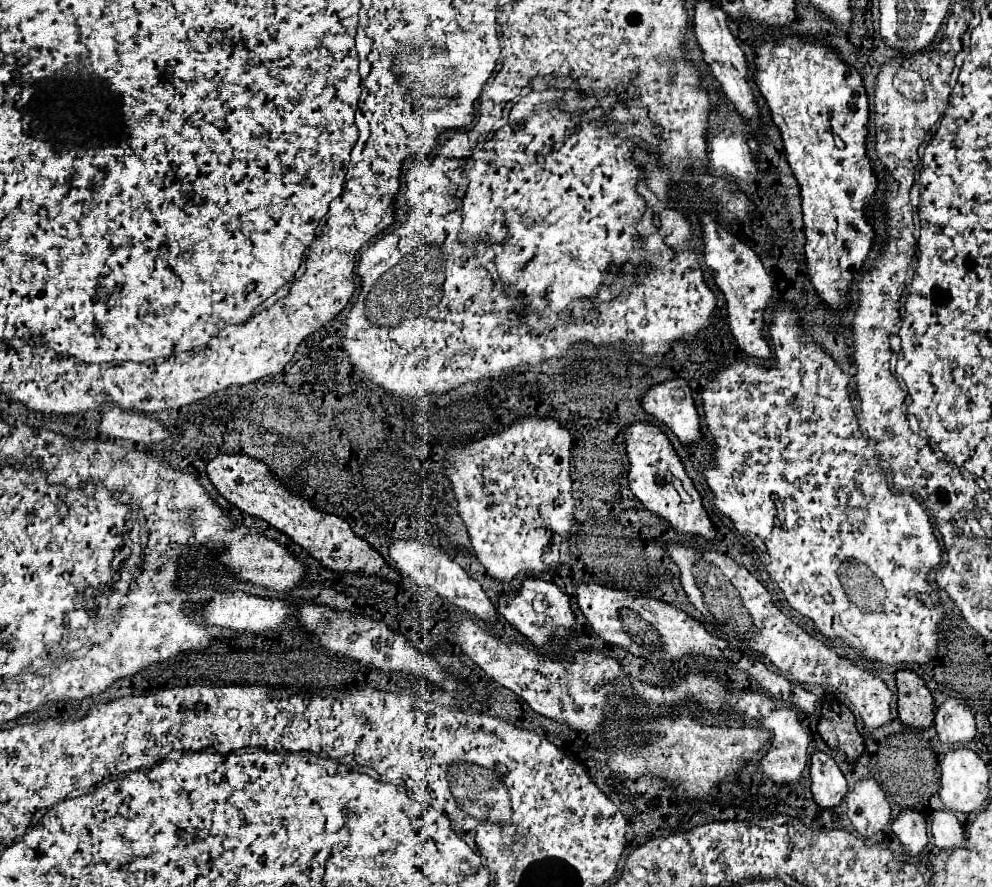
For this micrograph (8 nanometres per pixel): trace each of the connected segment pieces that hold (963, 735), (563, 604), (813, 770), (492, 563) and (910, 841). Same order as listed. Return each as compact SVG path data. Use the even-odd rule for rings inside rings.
M948 697L940 707L936 707L934 727L940 741L952 745L964 745L976 735L974 715L970 707L952 697Z
M528 577L522 581L516 593L504 593L498 599L498 613L514 625L522 635L526 635L536 647L548 645L556 637L572 637L574 613L570 609L570 599L554 585L542 579Z
M814 751L810 757L810 781L814 801L826 809L836 807L848 793L846 779L836 761L822 751Z
M530 415L514 421L494 437L482 437L446 451L444 473L458 501L458 515L466 523L478 561L492 577L510 581L520 573L538 575L546 571L542 553L550 547L552 537L562 537L558 565L570 559L568 537L576 525L572 519L576 507L568 473L570 447L572 437L558 421ZM558 495L562 495L560 507L554 505ZM550 511L556 511L552 533L546 529Z
M912 809L902 811L892 823L892 831L900 839L908 855L918 855L926 849L926 843L928 843L926 819L918 811L912 811Z

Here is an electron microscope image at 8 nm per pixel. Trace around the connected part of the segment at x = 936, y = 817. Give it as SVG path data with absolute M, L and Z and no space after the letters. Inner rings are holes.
M934 811L932 819L932 837L934 843L942 849L954 849L964 841L964 829L952 811Z

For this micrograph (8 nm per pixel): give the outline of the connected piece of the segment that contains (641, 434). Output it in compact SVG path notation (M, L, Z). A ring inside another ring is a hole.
M636 421L628 427L624 427L624 441L626 441L628 463L630 463L628 487L636 495L636 499L642 501L644 507L650 509L654 515L668 521L678 533L690 533L696 537L704 537L706 541L714 541L716 527L708 519L708 515L702 507L700 493L696 491L694 483L686 475L668 437L656 425L648 423L648 421ZM682 491L690 497L690 501L682 503L682 497L680 497Z

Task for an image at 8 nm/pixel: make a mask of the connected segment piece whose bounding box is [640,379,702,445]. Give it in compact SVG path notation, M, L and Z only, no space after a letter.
M684 379L652 385L640 403L646 413L652 413L652 417L668 425L684 445L702 439L700 417L690 387Z

